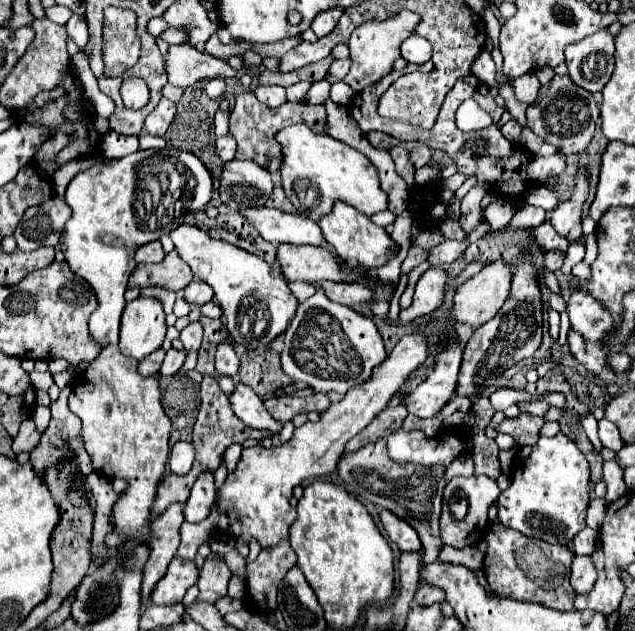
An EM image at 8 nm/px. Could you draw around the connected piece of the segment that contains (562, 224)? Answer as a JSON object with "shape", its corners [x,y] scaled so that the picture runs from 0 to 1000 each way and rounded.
{"shape":[[[913,271],[907,281],[907,296],[904,296],[901,315],[888,319],[879,331],[872,331],[863,341],[863,350],[869,353],[876,369],[882,376],[894,379],[894,385],[907,382],[917,372],[913,347],[917,347],[917,322],[923,315],[923,306],[926,306],[926,281],[923,281],[923,271]]]}

